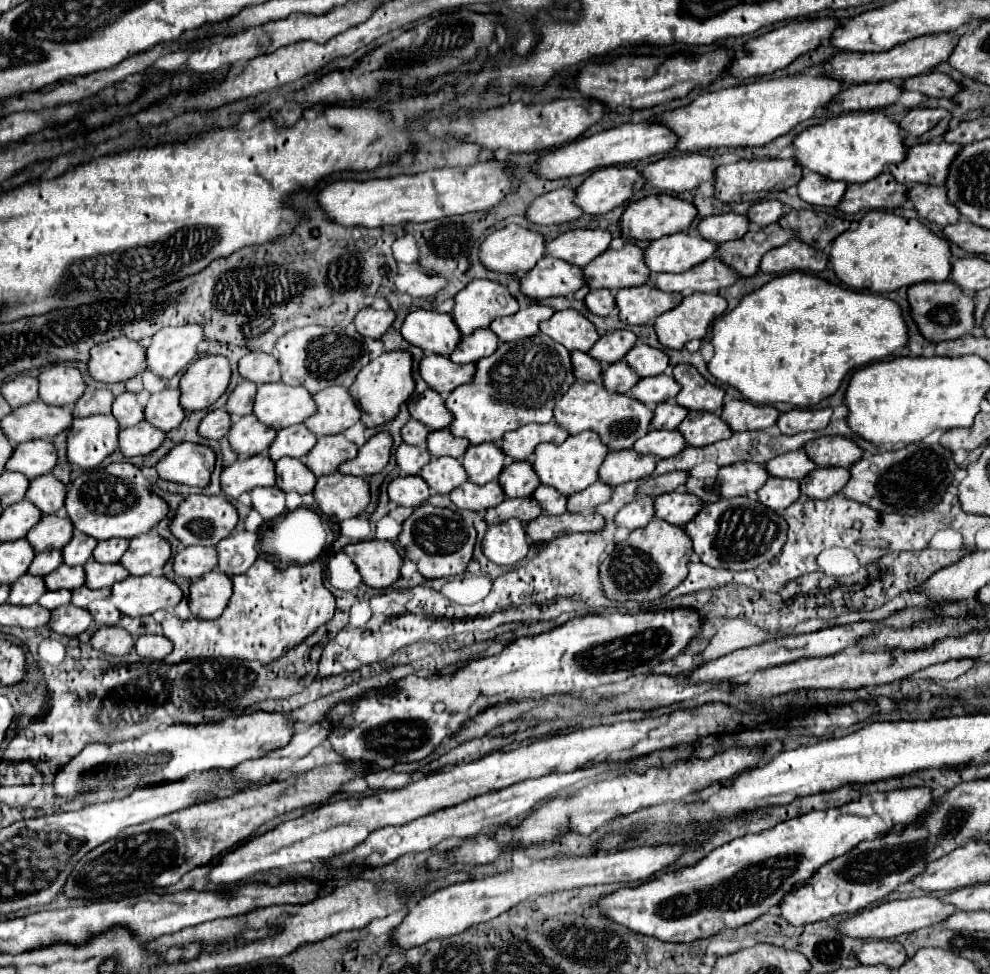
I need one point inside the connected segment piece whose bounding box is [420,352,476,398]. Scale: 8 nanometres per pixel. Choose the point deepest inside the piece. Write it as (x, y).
(443, 375)

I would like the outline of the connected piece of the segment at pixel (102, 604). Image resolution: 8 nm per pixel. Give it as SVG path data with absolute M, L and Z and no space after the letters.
M106 598L106 600L96 600L88 606L88 610L92 612L94 616L94 622L96 624L104 624L104 626L110 626L110 624L118 624L120 618L122 618L122 612Z

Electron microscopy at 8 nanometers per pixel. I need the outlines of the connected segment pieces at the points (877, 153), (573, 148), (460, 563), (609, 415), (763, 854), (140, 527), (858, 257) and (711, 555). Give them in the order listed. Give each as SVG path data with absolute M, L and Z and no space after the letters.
M852 112L830 118L824 124L806 128L796 140L796 160L800 166L818 172L832 180L868 182L884 172L886 166L904 162L908 148L904 144L906 132L898 122L890 120L884 112Z
M640 122L640 124L622 124L604 132L598 132L588 138L574 140L570 144L560 146L558 150L548 152L544 158L538 160L536 170L554 180L554 178L566 178L574 174L586 174L590 170L602 168L602 166L616 166L616 164L628 164L634 160L644 160L656 154L668 154L674 152L678 146L678 136L664 124L658 122Z
M424 504L416 508L402 526L404 528L398 540L406 558L418 566L418 572L424 578L448 578L466 574L476 544L476 530L470 520L466 522L456 510Z
M574 382L554 408L554 420L562 428L566 428L570 434L594 430L602 442L606 442L610 452L632 448L638 438L652 430L652 418L654 412L646 404L628 394L608 392L600 382Z
M906 788L892 792L876 792L862 796L858 802L844 804L840 808L830 808L822 812L810 812L792 820L778 824L776 828L764 830L760 834L746 834L736 838L716 850L712 850L706 858L702 858L694 866L678 868L674 872L664 872L660 878L654 878L636 888L620 888L618 892L602 898L598 908L602 914L610 916L614 922L646 934L660 938L662 942L694 942L700 938L716 936L722 928L740 928L756 918L764 916L770 908L776 908L782 898L794 888L802 886L812 878L812 874L832 858L838 858L858 846L862 840L874 840L886 832L900 832L904 826L914 824L920 816L924 816L932 808L934 800L928 788Z
M114 462L98 470L88 470L72 482L66 498L66 512L76 530L96 540L132 540L150 532L158 522L162 522L168 516L170 506L166 500L152 492L152 482L138 466L128 462Z
M884 210L868 212L860 220L860 226L840 234L830 250L836 276L856 290L874 294L892 292L924 280L948 280L952 272L950 256L948 240L938 238L930 228L914 218L906 220Z
M756 496L720 498L714 504L706 504L694 520L684 526L692 540L694 552L700 560L712 568L728 570L752 570L764 562L772 562L786 544L788 522L782 514L762 506Z

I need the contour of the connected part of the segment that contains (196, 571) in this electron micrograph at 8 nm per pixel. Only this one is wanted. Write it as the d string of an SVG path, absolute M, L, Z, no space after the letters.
M188 546L182 548L174 558L174 572L190 580L200 578L202 574L218 566L218 552L214 546Z

